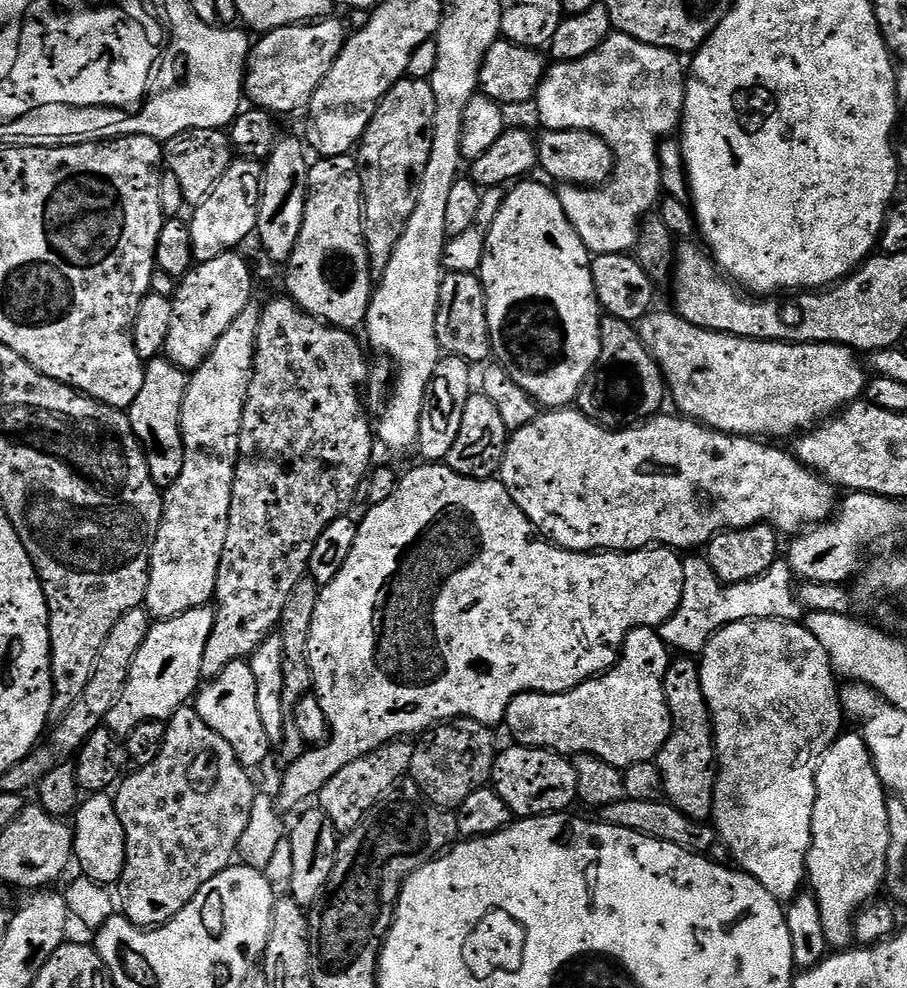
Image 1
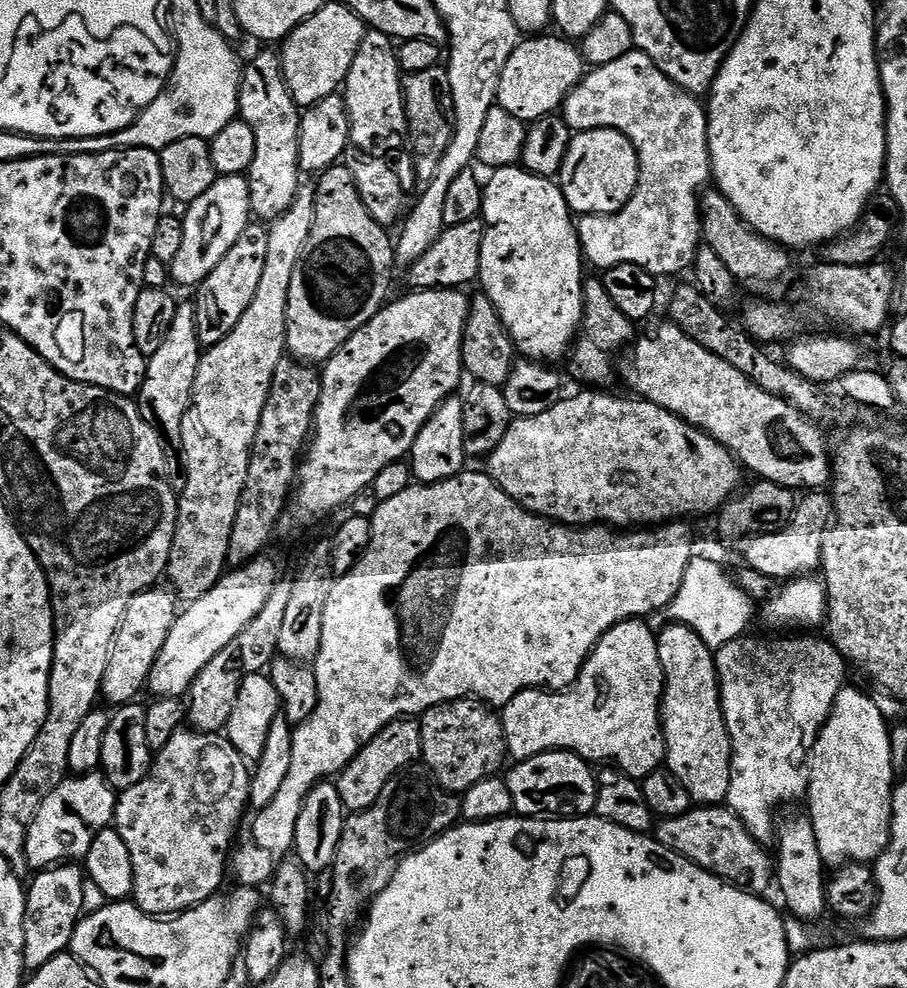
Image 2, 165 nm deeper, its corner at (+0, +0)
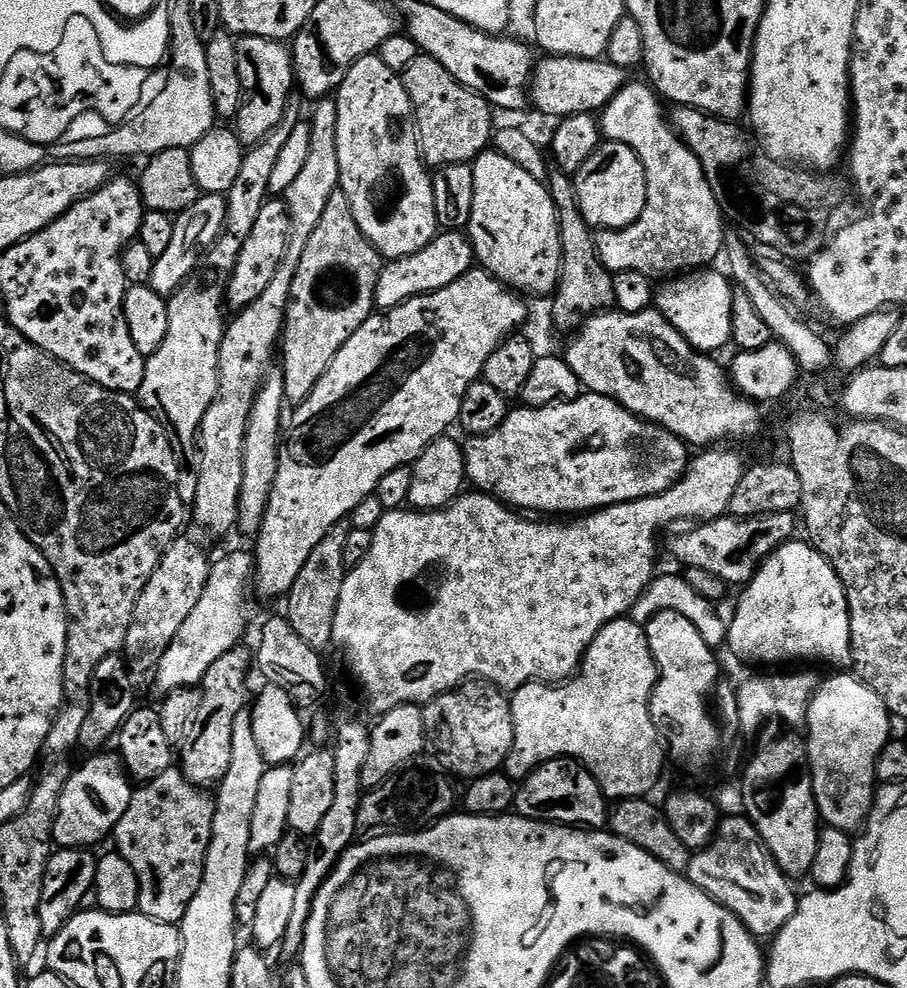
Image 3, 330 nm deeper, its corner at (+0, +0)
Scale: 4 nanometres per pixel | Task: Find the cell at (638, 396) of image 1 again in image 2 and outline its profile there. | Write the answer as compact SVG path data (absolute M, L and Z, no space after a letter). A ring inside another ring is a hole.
M585 279L584 319L574 341L574 347L567 357L568 368L572 371L573 378L581 380L584 386L607 389L609 387L607 384L612 380L612 359L615 358L619 348L627 349L637 339L636 328L637 325L630 318L626 318L626 314L622 314L618 306L614 306L614 298L606 294L603 279Z

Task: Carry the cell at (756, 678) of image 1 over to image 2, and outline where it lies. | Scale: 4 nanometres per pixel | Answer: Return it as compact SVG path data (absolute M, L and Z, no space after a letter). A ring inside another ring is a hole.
M745 634L739 640L715 649L716 676L720 679L720 705L732 743L732 773L727 807L750 830L759 844L771 845L778 836L776 811L783 804L803 801L808 795L806 767L814 742L832 713L840 689L845 687L846 661L831 639L815 640L812 634L788 634L784 641L763 640Z

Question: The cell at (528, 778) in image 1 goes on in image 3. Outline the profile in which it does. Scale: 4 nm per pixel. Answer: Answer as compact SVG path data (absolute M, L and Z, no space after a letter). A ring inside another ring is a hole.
M561 758L548 760L523 780L516 790L514 808L527 820L542 820L549 824L600 830L607 825L610 804L600 789L600 783L588 773L583 764Z

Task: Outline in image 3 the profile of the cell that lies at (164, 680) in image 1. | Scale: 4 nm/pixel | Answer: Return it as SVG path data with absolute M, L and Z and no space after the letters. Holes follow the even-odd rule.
M476 266L471 272L458 278L458 282L450 282L450 286L432 293L431 296L416 296L412 300L407 300L405 304L399 304L396 308L389 308L379 314L369 316L366 322L362 322L358 331L350 334L346 346L342 346L342 350L338 350L334 362L330 362L326 374L322 374L322 378L314 386L310 398L306 398L306 402L299 404L293 411L296 413L292 416L292 429L289 432L287 429L286 439L280 450L280 461L276 467L276 477L272 483L268 509L254 540L256 543L256 548L254 547L255 590L257 588L264 596L287 597L298 574L302 574L302 566L306 566L306 558L310 558L314 546L318 546L318 542L322 542L322 538L326 538L326 534L330 534L332 527L341 523L354 510L354 506L358 506L358 502L362 502L362 498L373 495L378 482L382 478L386 478L386 474L390 474L390 470L406 468L415 464L416 459L426 450L426 446L430 446L430 442L445 435L449 431L448 427L459 421L462 398L466 398L466 390L470 390L470 386L483 377L486 358L490 358L490 354L494 354L494 350L498 350L498 346L503 340L507 340L517 330L523 329L520 327L523 326L524 319L528 316L528 308L524 303L526 300L523 295L517 294L507 284L503 284L501 280L497 280L489 272Z

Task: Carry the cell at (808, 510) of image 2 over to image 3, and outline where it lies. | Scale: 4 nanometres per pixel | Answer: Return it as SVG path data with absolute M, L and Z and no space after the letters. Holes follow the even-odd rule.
M791 512L755 516L749 520L739 520L737 516L719 516L716 520L697 523L689 532L672 540L672 552L689 568L710 570L722 578L729 586L743 586L752 579L760 564L775 548L781 548L797 535L798 520Z

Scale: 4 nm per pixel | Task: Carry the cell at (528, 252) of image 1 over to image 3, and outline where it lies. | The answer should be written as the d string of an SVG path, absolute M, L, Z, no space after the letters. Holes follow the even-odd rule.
M495 150L481 152L472 164L472 173L474 210L470 214L466 235L472 241L472 250L479 267L525 297L551 297L556 291L556 283L560 281L562 246L556 207L547 187L541 181L530 178L522 166L510 162L510 158Z

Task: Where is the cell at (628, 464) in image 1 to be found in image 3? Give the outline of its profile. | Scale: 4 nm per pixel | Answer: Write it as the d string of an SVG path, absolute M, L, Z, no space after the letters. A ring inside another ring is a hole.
M581 394L576 400L566 400L558 404L551 404L545 408L529 408L520 406L520 409L509 411L507 418L502 422L502 426L498 426L498 430L494 430L488 436L473 436L467 441L464 448L464 470L469 481L472 480L477 489L487 492L489 496L494 496L498 500L503 500L505 504L516 510L524 510L520 508L529 508L529 513L540 514L536 512L576 512L572 514L591 514L601 508L609 508L615 504L622 502L630 502L631 500L641 500L647 496L657 496L666 490L670 490L670 486L674 486L684 476L684 472L688 469L690 463L690 448L685 444L679 436L673 432L667 432L658 424L649 424L647 420L633 414L630 410L626 410L618 402L614 402L605 396L593 396L591 394Z

